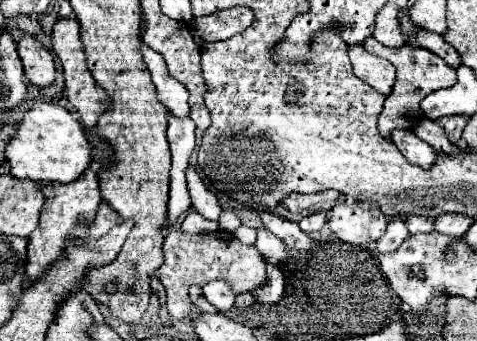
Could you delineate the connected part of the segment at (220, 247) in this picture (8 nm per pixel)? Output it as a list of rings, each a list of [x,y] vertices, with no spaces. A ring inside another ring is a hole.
[[[169,229],[163,243],[163,263],[157,277],[167,293],[167,311],[177,319],[191,317],[191,301],[187,289],[191,285],[205,285],[213,279],[225,279],[237,293],[245,293],[265,283],[265,259],[255,245],[243,245],[227,231],[213,231],[205,235],[187,235],[181,229]]]

